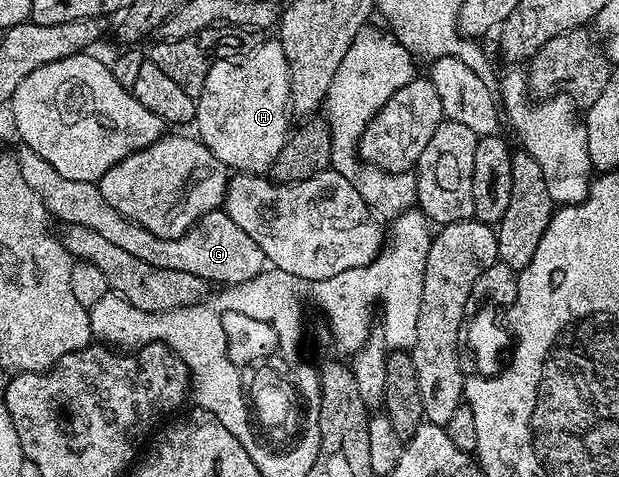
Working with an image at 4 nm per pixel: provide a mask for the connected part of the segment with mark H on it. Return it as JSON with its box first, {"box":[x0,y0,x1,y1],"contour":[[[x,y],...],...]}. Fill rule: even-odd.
{"box":[195,40,290,174],"contour":[[[279,40],[264,41],[245,53],[236,53],[233,57],[221,56],[213,60],[206,75],[206,83],[200,96],[196,98],[195,132],[204,146],[229,170],[238,173],[267,174],[278,151],[288,141],[290,132],[290,67],[286,63],[286,51],[282,51]]]}

